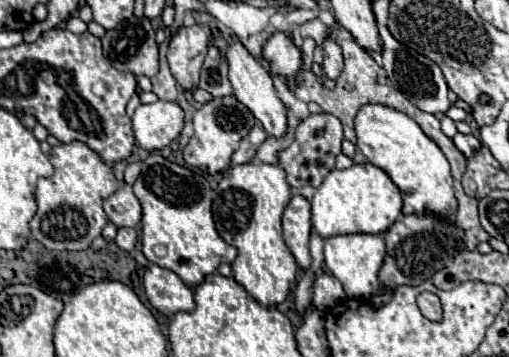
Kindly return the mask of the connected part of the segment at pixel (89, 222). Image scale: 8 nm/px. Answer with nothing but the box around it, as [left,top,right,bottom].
[31,142,119,250]

